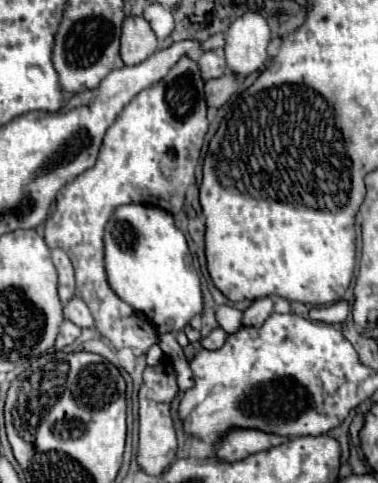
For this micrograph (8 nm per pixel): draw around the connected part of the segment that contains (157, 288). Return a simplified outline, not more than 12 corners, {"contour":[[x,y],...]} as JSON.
{"contour":[[117,209],[113,291],[159,335],[203,313],[185,235],[163,209]]}

